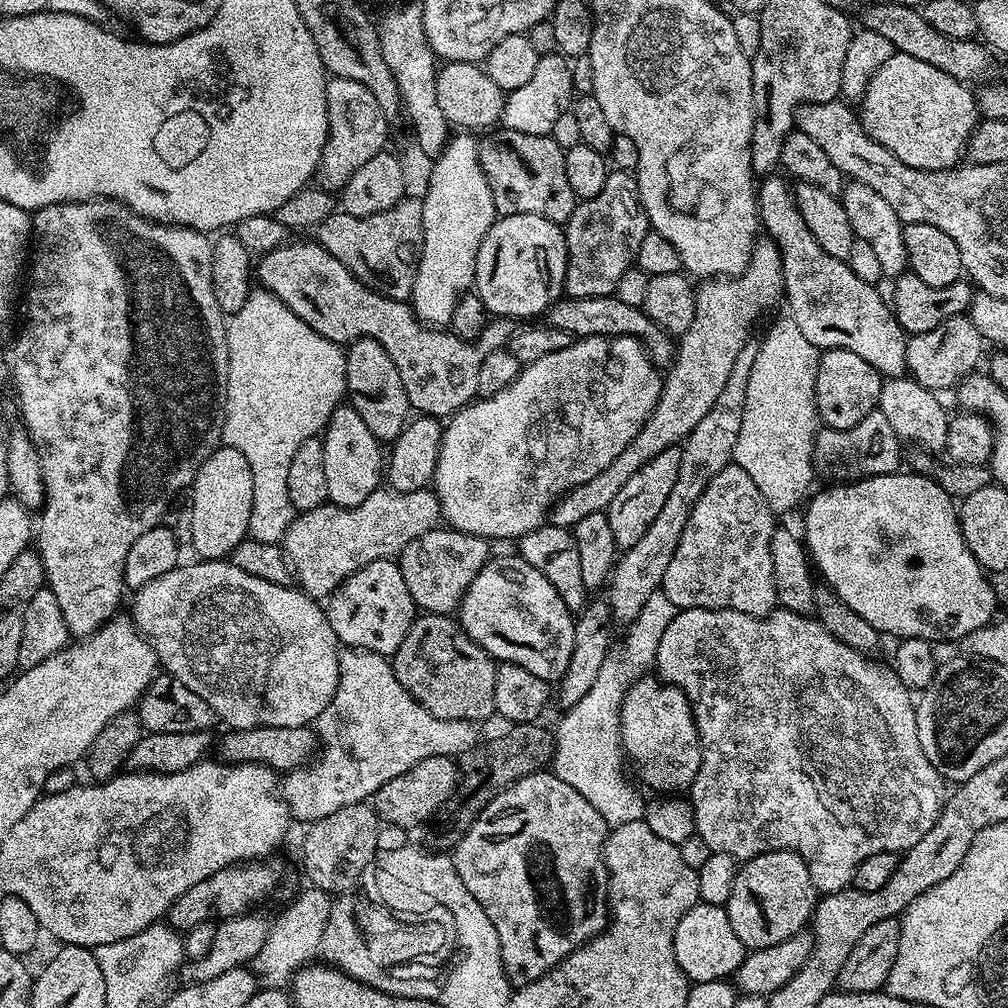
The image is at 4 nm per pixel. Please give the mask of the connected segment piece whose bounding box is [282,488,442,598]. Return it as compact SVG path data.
M423 488L417 492L394 492L391 490L377 490L374 494L370 494L370 498L366 498L366 502L362 502L353 508L343 508L337 504L324 503L314 510L306 510L299 513L292 520L292 525L286 530L282 547L284 550L284 557L288 560L288 566L291 575L294 577L295 583L299 585L303 591L307 592L313 598L327 598L340 587L344 581L349 580L351 576L358 570L362 570L362 566L370 566L370 562L378 562L379 560L387 560L389 558L399 557L400 552L407 546L414 538L418 538L422 534L426 534L431 528L437 527L441 523L442 517L440 514L440 503L436 497L435 491Z

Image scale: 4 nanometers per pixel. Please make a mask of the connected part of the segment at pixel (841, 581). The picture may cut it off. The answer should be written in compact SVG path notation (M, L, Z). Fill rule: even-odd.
M901 470L890 476L836 482L831 486L833 488L824 488L807 501L802 540L815 571L824 575L823 583L838 594L858 618L866 618L866 622L885 637L922 638L933 642L959 642L970 630L992 623L997 615L996 592L987 580L985 569L980 567L974 554L970 554L966 538L962 538L953 497L948 496L931 475Z

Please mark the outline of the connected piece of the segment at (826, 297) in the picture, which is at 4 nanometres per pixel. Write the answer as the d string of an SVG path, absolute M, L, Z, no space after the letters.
M768 174L759 181L756 193L756 207L763 231L767 239L774 241L780 251L782 258L782 270L784 271L784 295L786 305L788 304L787 315L802 329L802 334L809 342L821 350L830 348L845 348L858 358L866 358L870 366L880 371L881 377L891 378L903 376L906 372L906 346L908 341L906 333L896 320L896 314L892 311L889 301L880 297L879 287L876 284L867 284L850 270L847 262L834 258L814 242L814 234L810 234L802 214L798 212L796 205L796 193L793 185L783 175Z

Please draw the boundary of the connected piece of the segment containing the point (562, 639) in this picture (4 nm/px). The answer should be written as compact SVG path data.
M519 554L493 555L488 563L482 566L482 570L478 570L474 582L470 582L466 594L460 599L458 623L460 629L475 644L482 646L482 650L486 650L493 660L526 666L530 674L538 674L538 678L549 682L559 681L570 662L570 654L574 654L574 613L562 602L558 590L547 578Z

